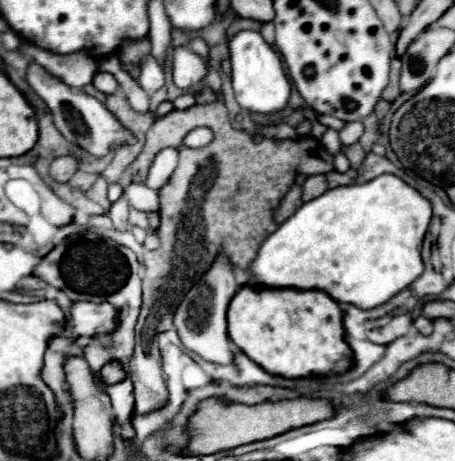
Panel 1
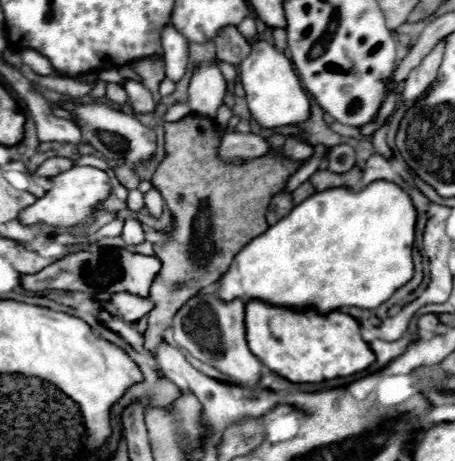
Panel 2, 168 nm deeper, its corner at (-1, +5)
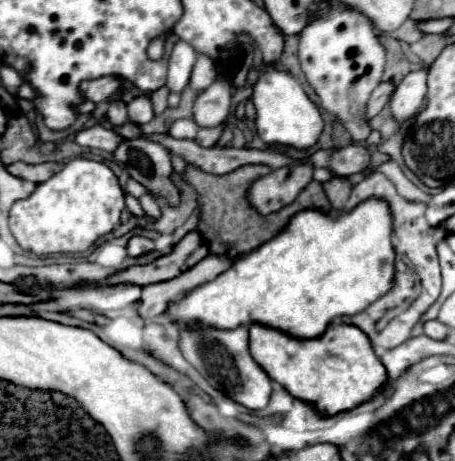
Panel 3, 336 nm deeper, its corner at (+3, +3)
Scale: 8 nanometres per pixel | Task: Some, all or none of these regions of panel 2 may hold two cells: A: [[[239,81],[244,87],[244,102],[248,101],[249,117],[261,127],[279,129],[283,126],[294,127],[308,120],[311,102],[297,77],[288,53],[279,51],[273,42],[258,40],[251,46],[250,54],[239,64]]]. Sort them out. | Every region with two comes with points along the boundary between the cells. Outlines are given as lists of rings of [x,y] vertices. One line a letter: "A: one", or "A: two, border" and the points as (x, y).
A: one

